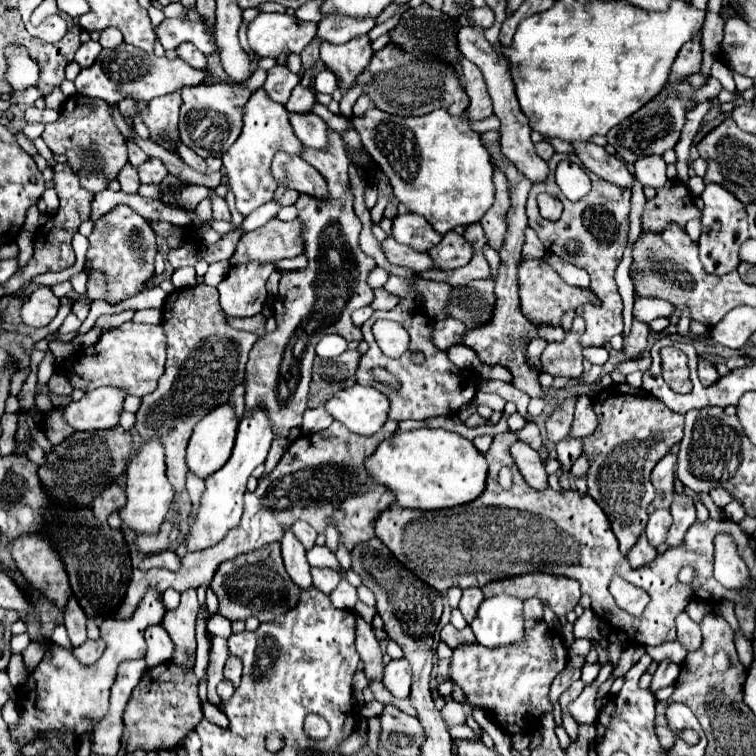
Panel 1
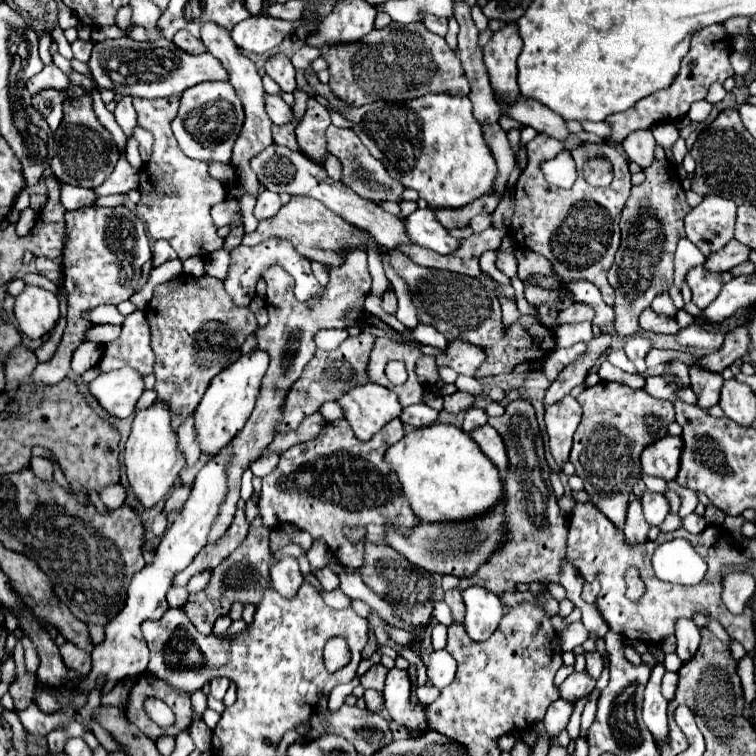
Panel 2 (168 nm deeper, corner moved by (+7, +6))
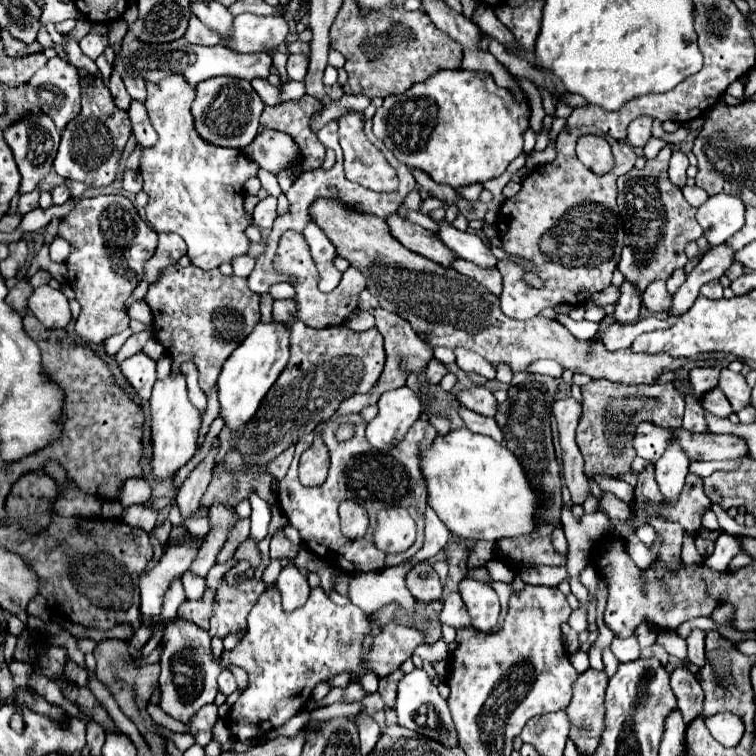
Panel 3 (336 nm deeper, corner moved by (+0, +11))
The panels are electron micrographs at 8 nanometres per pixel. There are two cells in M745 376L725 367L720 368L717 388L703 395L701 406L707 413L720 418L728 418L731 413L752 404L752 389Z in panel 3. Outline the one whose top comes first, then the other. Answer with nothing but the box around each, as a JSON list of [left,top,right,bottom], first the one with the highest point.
[[718,367,752,412],[700,386,733,418]]

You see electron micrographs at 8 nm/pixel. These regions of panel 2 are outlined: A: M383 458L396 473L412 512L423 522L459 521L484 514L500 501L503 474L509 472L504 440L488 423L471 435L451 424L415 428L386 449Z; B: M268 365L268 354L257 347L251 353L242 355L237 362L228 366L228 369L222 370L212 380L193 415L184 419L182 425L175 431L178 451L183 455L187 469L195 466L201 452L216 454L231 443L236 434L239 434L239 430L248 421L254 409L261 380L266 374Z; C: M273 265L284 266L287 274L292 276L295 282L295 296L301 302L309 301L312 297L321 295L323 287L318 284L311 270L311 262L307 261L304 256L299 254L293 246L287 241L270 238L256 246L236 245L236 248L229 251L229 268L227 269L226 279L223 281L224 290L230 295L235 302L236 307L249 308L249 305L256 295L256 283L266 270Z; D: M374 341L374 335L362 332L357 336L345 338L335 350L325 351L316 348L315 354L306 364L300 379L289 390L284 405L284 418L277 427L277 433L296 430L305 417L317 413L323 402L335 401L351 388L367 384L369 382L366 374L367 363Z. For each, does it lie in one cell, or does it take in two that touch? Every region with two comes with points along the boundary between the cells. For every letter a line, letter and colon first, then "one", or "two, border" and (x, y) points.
A: two, border (471, 435), (479, 449), (502, 474)
B: two, border (193, 415), (194, 438), (201, 451)
C: one
D: one

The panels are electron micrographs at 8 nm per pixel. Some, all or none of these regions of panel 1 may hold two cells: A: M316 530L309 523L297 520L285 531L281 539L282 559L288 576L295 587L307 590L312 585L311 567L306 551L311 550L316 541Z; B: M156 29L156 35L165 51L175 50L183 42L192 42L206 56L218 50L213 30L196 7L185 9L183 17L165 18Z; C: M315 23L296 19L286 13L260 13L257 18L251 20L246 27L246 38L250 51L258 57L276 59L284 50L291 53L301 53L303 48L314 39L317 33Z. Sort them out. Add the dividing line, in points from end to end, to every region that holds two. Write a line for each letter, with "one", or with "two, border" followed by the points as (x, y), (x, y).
A: two, border (290, 528), (290, 531), (304, 547), (305, 551)
B: one
C: one

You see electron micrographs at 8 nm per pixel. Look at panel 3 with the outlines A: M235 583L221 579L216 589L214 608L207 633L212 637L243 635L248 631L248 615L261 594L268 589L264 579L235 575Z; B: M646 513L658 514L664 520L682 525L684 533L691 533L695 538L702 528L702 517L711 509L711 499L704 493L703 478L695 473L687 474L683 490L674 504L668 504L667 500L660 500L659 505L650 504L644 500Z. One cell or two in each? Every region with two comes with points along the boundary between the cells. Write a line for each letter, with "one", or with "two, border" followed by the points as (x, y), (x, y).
A: one
B: one

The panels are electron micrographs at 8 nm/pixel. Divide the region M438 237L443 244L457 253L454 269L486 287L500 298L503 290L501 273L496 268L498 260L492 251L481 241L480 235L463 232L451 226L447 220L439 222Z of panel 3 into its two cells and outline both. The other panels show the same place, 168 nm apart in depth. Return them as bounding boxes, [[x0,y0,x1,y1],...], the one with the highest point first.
[[438,220,498,269],[453,258,503,298]]

